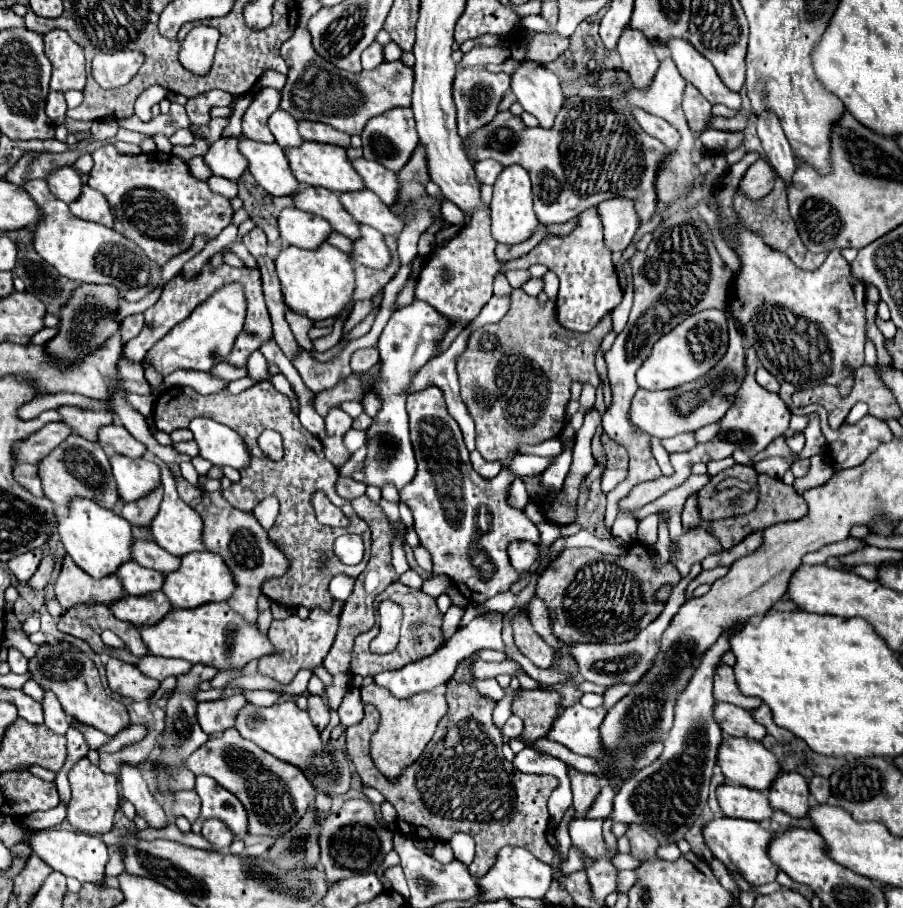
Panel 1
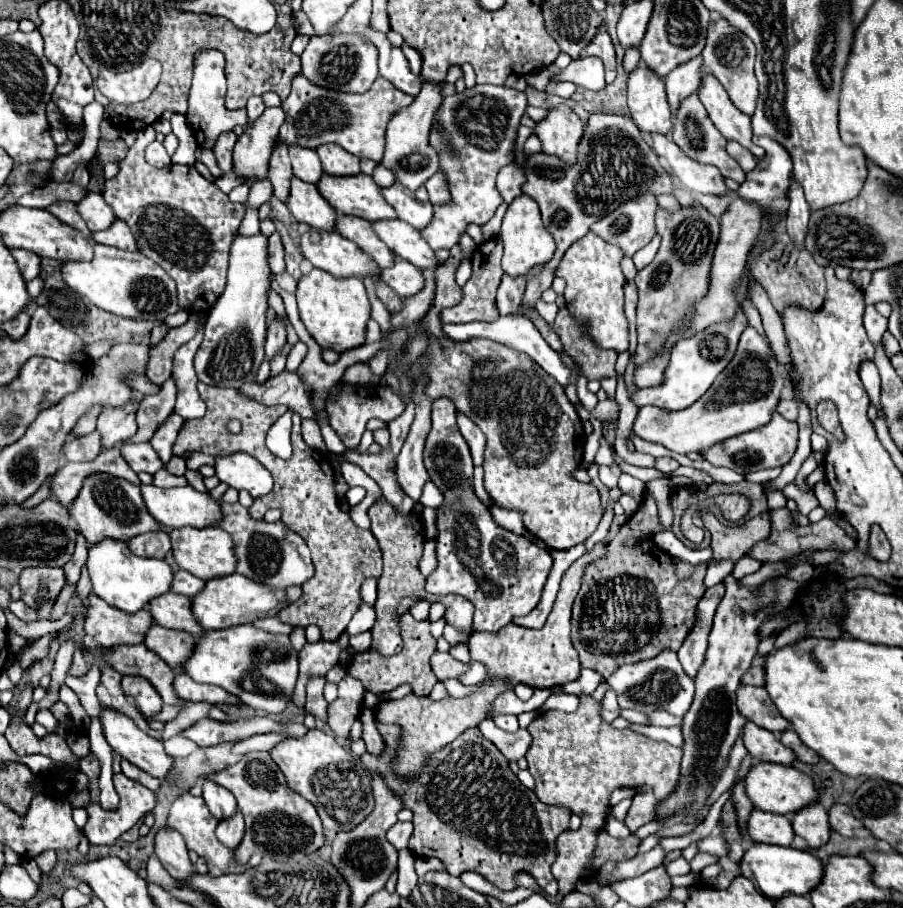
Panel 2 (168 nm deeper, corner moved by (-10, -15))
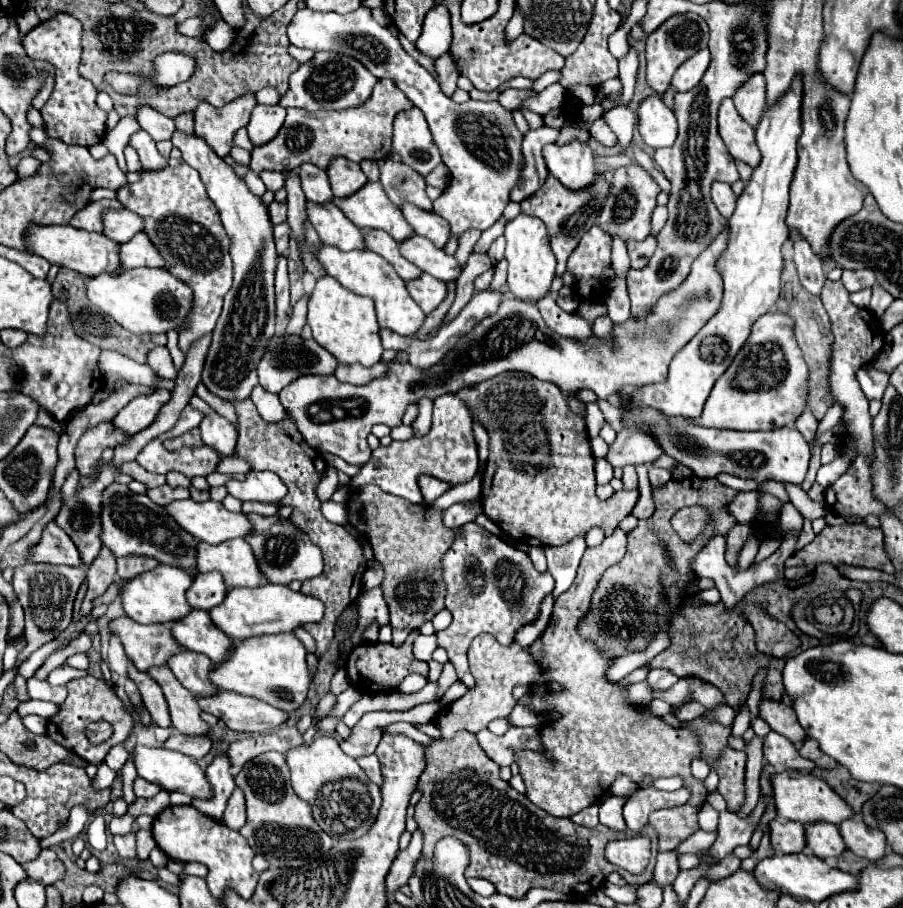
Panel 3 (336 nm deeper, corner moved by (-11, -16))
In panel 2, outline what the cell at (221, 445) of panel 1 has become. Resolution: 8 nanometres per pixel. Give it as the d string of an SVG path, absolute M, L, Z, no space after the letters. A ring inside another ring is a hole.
M230 453L216 457L216 477L234 489L246 489L252 497L272 491L270 471L248 453Z

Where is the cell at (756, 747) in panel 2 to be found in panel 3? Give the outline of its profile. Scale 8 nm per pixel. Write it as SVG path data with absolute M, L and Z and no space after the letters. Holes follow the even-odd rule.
M769 732L765 736L765 746L763 746L763 754L765 754L765 760L773 766L781 764L783 768L787 770L801 770L801 772L811 772L815 768L815 762L803 758L795 744L787 738L783 738L781 734L777 732Z

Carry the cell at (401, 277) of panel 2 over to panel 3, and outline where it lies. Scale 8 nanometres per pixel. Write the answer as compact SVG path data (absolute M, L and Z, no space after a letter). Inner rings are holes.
M423 274L419 280L407 282L407 290L425 314L431 314L447 296L447 284L427 274Z

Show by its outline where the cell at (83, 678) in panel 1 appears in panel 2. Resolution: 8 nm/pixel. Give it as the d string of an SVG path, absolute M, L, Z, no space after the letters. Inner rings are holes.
M104 707L98 719L102 723L104 737L114 753L122 755L146 773L164 779L172 767L172 757L164 751L162 741L156 741L140 731L130 717L116 709Z

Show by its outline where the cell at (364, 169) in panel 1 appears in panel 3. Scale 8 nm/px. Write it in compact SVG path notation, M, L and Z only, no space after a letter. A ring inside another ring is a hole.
M403 204L401 210L405 214L405 220L411 224L411 228L419 236L425 236L425 238L433 240L433 244L437 244L439 248L445 248L445 244L451 236L447 220L443 220L435 212L419 212L419 208L411 208L411 204Z

